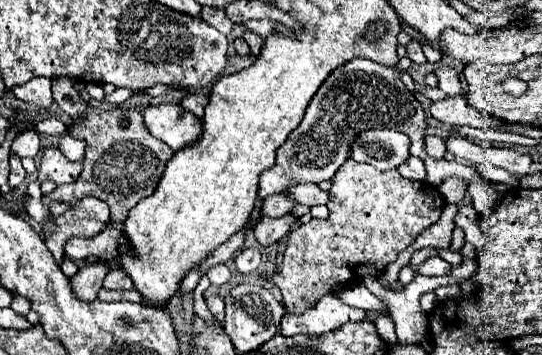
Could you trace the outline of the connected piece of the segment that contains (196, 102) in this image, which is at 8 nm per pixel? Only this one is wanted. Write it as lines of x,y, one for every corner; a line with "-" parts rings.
189,93
189,95
185,95
183,97
183,101
181,101
181,105
187,109
187,111
191,111
195,117
203,117
203,111
205,111
205,107
207,107
207,97
205,95
201,95
201,93

